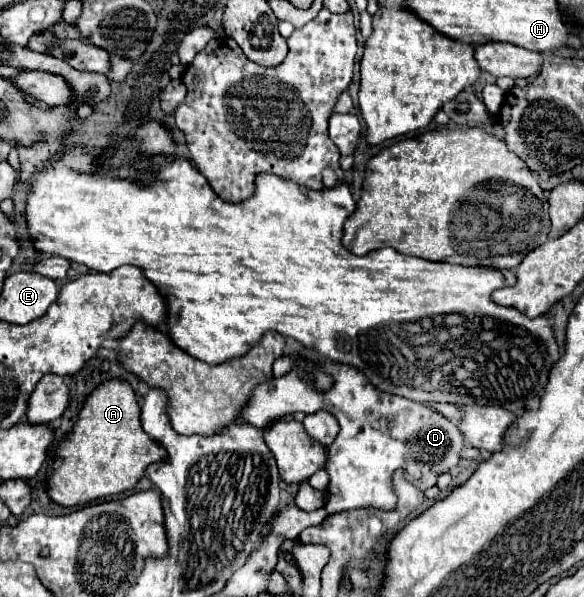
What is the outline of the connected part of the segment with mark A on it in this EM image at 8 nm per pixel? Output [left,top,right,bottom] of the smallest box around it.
[47,379,167,507]

